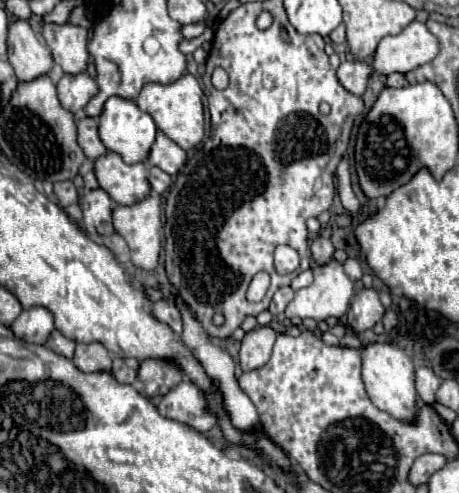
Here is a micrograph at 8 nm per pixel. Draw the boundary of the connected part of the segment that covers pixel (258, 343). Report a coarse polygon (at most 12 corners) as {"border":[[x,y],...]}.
{"border":[[258,326],[242,338],[240,366],[256,370],[270,358],[278,332]]}

